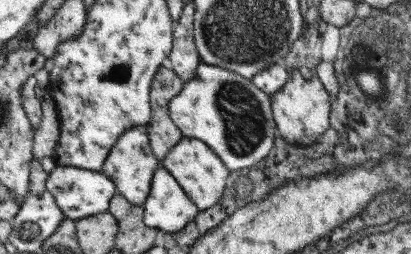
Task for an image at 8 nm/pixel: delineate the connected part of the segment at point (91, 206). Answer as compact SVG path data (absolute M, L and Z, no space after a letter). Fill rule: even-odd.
M56 165L53 171L48 173L46 188L54 197L57 206L63 211L63 215L72 220L107 212L112 197L118 193L115 183L102 171L95 172L73 166L61 167Z

